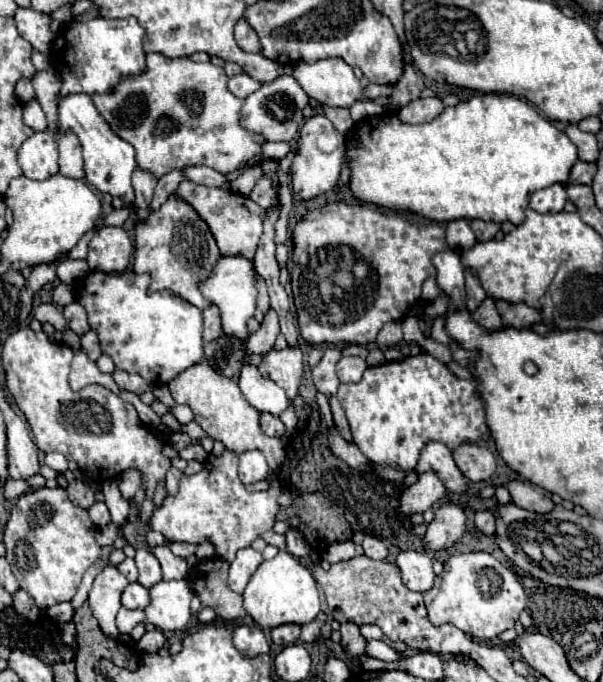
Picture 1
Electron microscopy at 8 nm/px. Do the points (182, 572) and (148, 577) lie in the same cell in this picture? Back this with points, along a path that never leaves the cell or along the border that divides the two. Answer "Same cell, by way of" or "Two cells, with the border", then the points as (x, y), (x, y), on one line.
Two cells, with the border (151, 549), (152, 554), (156, 556), (158, 562), (160, 563), (163, 572), (163, 579)

